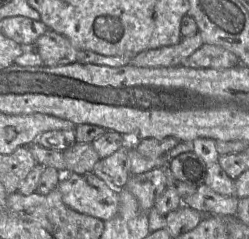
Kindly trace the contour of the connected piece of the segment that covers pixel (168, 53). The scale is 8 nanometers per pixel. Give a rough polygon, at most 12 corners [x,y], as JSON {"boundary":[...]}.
{"boundary":[[199,32],[133,56],[137,67],[174,67],[203,45]]}

